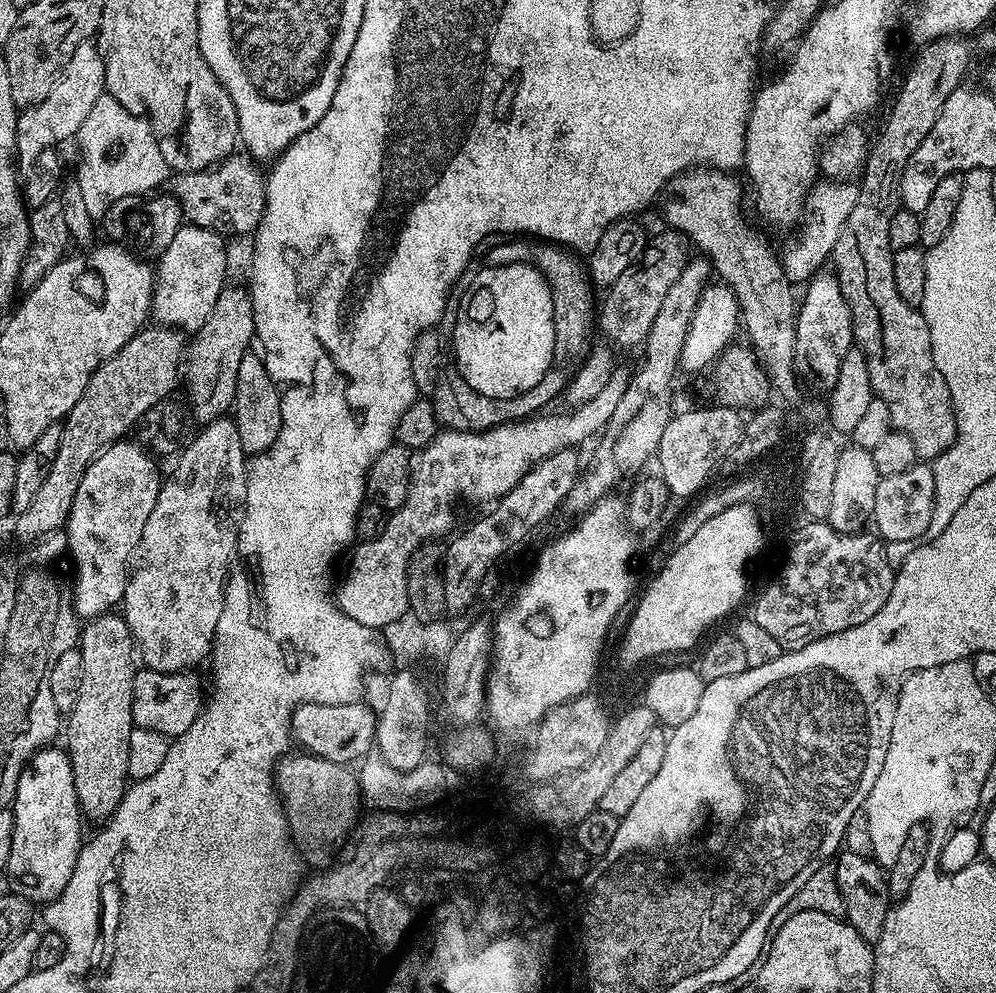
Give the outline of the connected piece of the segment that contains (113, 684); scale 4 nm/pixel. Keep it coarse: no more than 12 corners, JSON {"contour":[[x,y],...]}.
{"contour":[[87,621],[64,742],[81,815],[128,789],[135,640]]}

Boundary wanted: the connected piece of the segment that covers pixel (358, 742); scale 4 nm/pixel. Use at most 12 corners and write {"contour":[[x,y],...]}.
{"contour":[[364,702],[299,704],[290,736],[305,753],[351,765],[376,741]]}

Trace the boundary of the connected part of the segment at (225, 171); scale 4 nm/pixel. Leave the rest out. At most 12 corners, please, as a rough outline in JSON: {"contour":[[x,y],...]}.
{"contour":[[247,154],[171,177],[185,221],[255,233],[266,176]]}

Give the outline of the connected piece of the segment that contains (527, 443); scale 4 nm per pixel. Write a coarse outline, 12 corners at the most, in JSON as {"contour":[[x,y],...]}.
{"contour":[[629,375],[595,398],[497,428],[437,434],[404,505],[351,549],[334,603],[394,622],[407,568],[542,458],[600,434]]}

